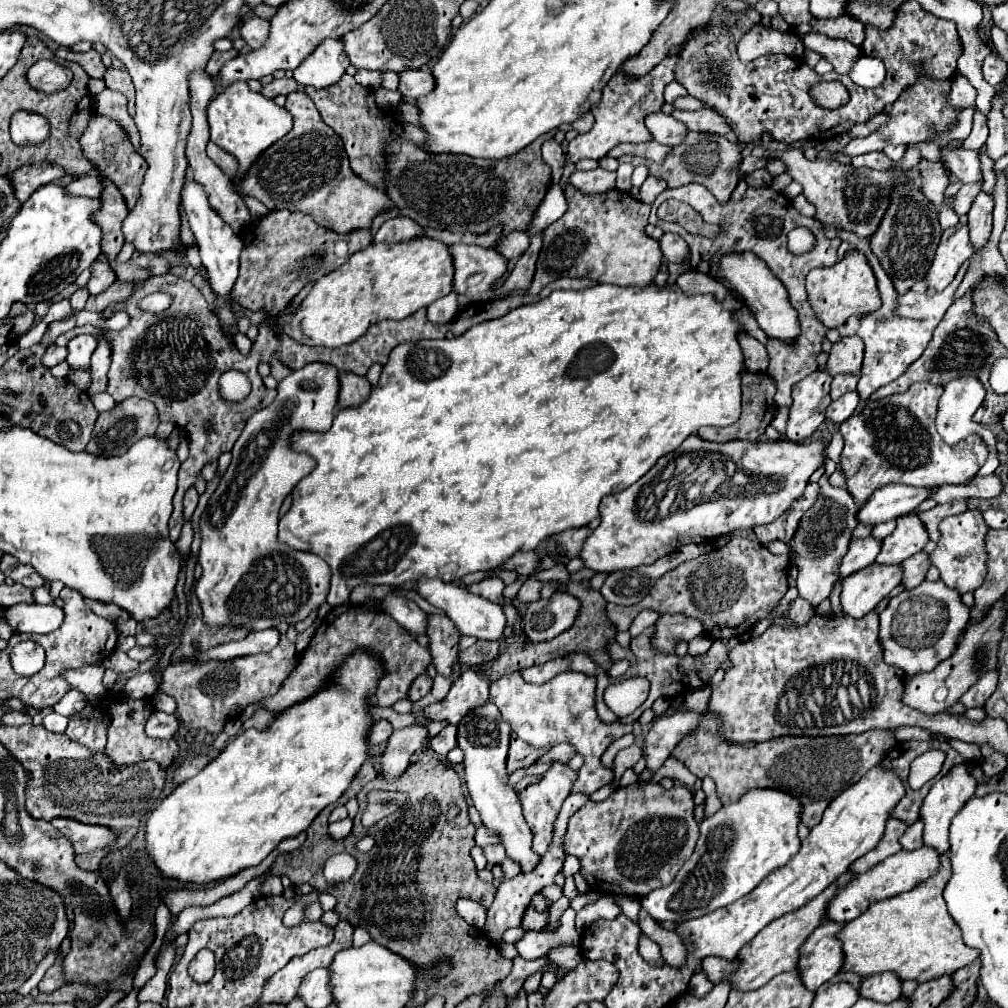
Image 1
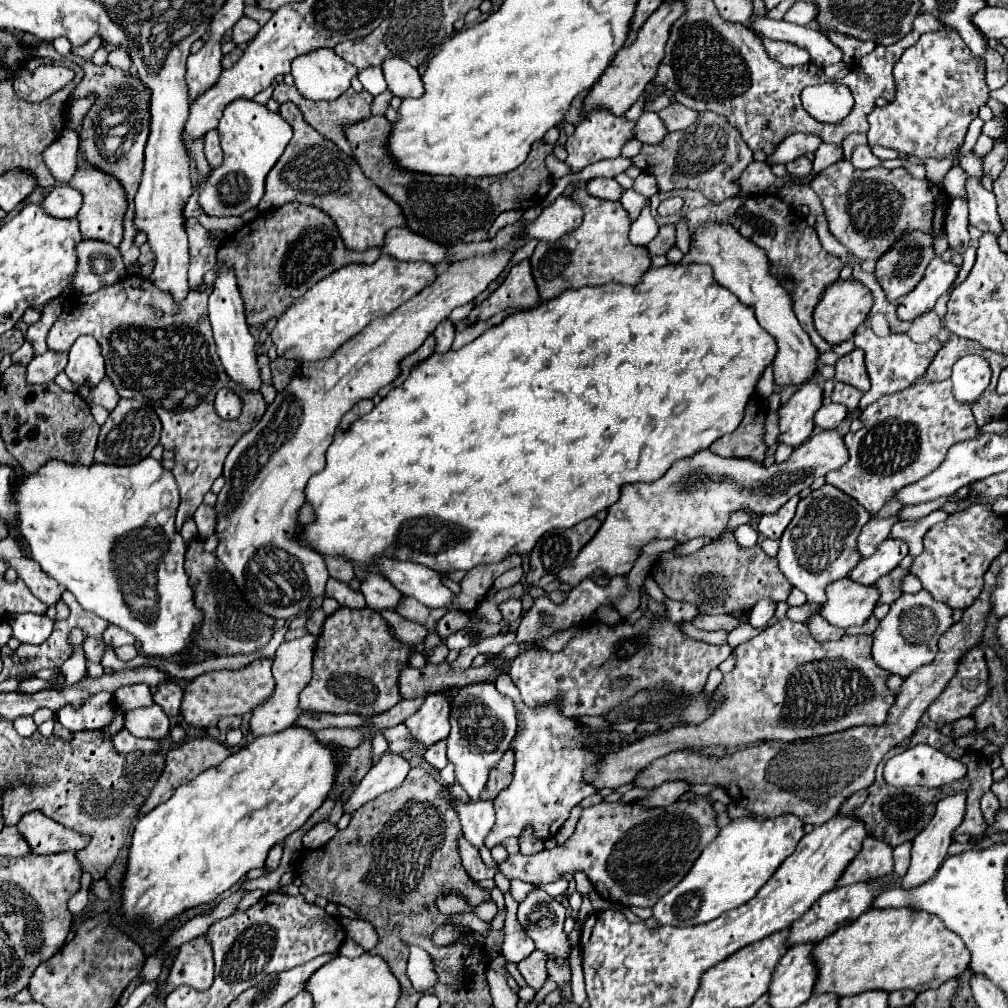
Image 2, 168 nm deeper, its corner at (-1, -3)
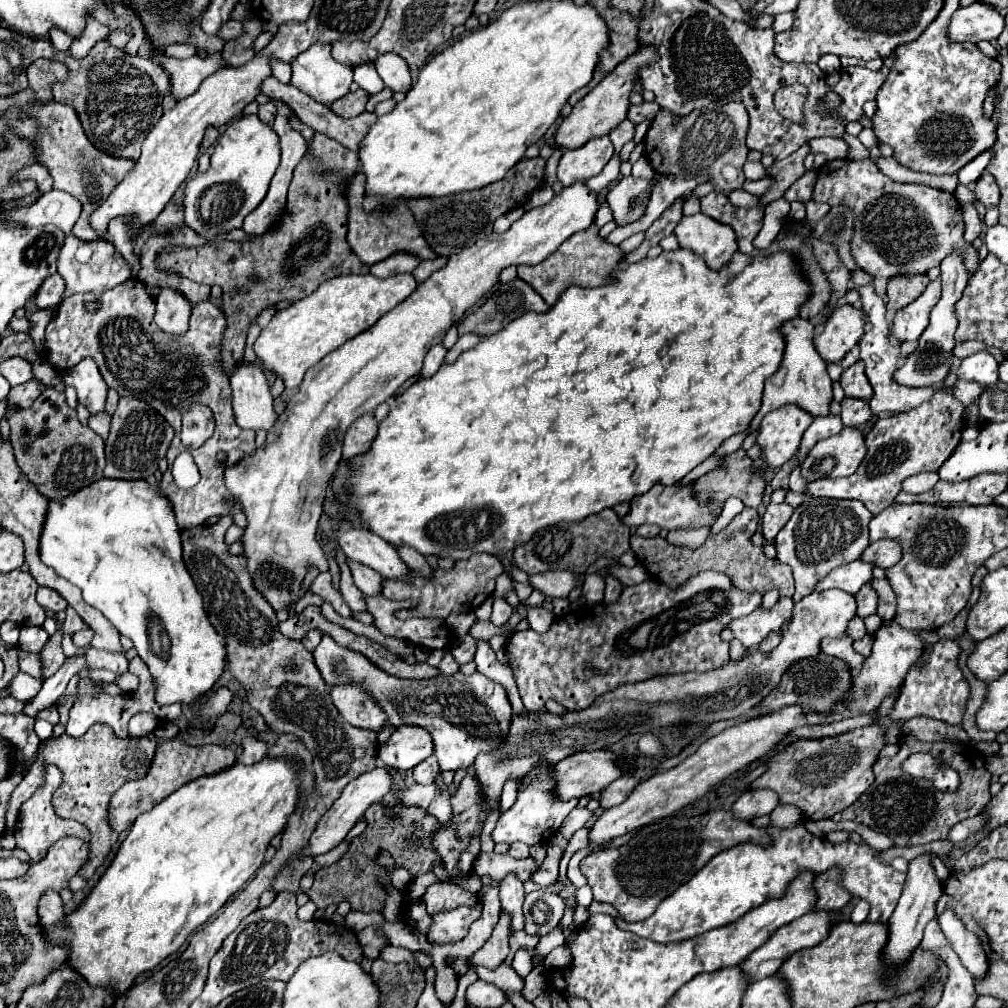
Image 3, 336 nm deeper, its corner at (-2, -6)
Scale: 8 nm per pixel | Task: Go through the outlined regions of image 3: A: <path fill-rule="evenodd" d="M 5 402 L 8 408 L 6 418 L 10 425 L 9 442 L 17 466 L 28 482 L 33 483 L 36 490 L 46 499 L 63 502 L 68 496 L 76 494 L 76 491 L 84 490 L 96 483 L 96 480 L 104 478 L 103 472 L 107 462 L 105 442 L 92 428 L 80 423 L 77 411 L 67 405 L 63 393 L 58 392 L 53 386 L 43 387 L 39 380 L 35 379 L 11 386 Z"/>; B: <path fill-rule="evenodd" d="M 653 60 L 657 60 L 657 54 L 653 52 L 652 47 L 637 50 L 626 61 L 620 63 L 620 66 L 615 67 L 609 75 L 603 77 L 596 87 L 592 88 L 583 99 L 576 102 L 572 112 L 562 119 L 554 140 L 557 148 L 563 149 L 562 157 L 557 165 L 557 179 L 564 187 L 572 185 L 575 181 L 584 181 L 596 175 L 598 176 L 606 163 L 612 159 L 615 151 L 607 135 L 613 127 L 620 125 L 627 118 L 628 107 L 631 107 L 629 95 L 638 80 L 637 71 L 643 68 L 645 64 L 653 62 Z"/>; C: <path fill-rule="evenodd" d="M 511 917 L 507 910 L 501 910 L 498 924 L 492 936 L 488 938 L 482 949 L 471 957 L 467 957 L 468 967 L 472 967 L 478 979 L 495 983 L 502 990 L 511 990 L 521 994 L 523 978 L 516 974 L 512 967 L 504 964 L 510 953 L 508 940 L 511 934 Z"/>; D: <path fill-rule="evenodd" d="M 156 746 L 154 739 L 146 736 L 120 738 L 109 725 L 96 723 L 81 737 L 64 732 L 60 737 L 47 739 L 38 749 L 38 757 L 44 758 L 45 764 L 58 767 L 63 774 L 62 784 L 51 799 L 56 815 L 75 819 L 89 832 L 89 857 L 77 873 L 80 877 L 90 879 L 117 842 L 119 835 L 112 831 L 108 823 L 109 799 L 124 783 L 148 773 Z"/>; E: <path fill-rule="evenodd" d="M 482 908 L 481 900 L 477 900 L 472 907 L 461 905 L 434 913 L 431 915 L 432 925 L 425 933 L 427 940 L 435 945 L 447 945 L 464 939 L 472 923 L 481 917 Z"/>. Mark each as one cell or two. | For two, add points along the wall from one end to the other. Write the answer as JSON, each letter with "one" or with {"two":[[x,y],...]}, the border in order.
{"A":{"two":[[44,387],[30,406],[8,411]]},"B":{"two":[[606,136],[604,134],[596,136],[576,148],[563,150]]},"C":{"two":[[471,957],[476,964],[489,968],[494,968],[501,962],[503,963]]},"D":"one","E":"one"}

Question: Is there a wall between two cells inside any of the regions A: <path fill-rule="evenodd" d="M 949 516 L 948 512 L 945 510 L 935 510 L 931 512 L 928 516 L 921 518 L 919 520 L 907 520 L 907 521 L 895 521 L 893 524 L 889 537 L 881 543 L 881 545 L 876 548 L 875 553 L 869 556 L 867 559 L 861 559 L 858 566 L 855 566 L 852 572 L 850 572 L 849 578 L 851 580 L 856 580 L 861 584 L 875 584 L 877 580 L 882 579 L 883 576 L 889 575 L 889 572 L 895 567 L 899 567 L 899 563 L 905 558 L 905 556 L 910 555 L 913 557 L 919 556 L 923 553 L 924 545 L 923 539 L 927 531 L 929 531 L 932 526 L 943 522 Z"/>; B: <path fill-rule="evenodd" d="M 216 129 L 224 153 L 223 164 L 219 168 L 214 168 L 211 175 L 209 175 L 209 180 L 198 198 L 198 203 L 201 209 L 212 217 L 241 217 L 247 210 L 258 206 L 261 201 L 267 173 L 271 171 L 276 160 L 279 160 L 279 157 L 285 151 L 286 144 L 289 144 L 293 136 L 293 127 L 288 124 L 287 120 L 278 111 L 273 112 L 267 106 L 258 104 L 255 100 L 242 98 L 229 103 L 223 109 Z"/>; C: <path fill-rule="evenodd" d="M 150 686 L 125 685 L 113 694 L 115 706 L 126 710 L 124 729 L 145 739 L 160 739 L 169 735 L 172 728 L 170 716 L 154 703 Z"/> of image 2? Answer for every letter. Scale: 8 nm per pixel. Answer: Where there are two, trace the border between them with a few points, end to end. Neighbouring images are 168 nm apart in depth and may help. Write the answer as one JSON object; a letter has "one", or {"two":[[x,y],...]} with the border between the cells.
{"A":{"two":[[889,537],[902,539],[908,546],[909,554]]},"B":"one","C":{"two":[[153,703],[137,706],[126,711]]}}

